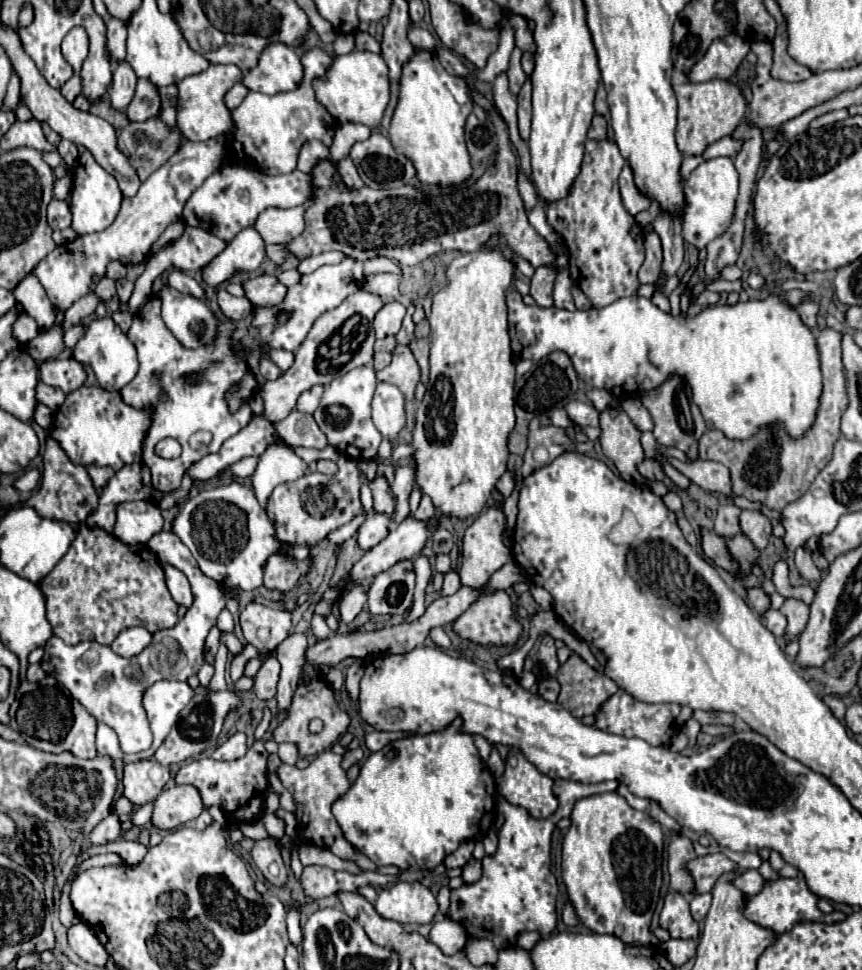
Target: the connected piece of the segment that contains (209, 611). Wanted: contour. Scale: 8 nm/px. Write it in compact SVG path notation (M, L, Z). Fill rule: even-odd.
M159 532L147 546L167 564L179 568L191 582L193 588L193 606L181 618L181 622L171 630L157 630L153 634L153 642L135 658L131 664L115 654L109 646L95 644L95 642L79 642L75 646L65 644L61 638L51 636L45 644L45 656L41 666L47 674L55 676L75 700L79 700L97 722L109 724L121 742L121 750L125 754L137 754L151 746L151 730L141 708L141 696L147 686L159 680L187 680L189 676L197 674L203 664L203 644L209 628L217 622L219 612L225 608L225 594L221 586L207 578L195 558L191 556L189 548L175 536L173 532Z

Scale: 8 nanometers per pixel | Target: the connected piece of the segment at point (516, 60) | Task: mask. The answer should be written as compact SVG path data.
M513 50L511 54L511 64L509 64L509 70L507 70L507 76L509 76L509 86L523 86L525 82L525 72L521 68L521 50Z

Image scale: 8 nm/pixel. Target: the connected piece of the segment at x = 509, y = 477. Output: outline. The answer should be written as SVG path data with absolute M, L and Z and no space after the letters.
M505 472L501 478L499 478L499 482L497 482L497 492L503 496L503 498L507 498L511 492L513 492L513 486L515 486L515 478L513 478L513 472Z

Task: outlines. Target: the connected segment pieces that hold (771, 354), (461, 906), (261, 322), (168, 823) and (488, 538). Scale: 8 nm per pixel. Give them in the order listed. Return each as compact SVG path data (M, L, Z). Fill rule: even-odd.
M509 292L507 294L507 306L509 306L509 334L511 334L511 348L515 358L525 358L527 352L525 348L529 346L529 360L539 360L543 356L547 356L553 350L561 350L565 352L571 362L573 368L577 372L577 376L585 382L591 384L593 388L603 388L615 396L623 398L637 398L653 388L657 388L657 384L663 384L673 372L685 376L693 388L693 400L695 404L701 408L701 414L705 418L707 428L717 428L721 430L725 436L733 438L733 440L745 440L745 436L753 436L753 432L757 432L757 428L761 426L769 426L777 420L781 420L781 424L787 428L787 432L791 436L801 436L803 432L807 432L815 420L815 412L817 412L817 404L819 404L819 396L821 396L821 370L819 370L819 356L817 356L817 346L815 346L815 336L813 332L799 320L797 312L789 306L785 306L779 296L769 296L767 300L749 300L749 302L739 302L735 306L709 306L705 308L701 314L687 318L687 316L677 316L673 318L671 314L661 312L649 298L641 298L641 296L629 296L629 298L621 298L615 300L613 304L605 306L605 308L589 308L589 310L559 310L559 308L537 308L537 306L525 306L521 300L519 292Z
M555 780L555 796L559 808L545 820L537 820L525 812L525 808L509 804L505 798L499 798L497 810L505 816L505 824L499 832L499 848L493 856L483 858L483 878L477 884L465 884L457 890L451 890L451 908L449 918L463 924L471 938L489 938L499 950L515 946L515 936L525 930L537 930L541 936L549 936L557 924L555 898L557 882L551 874L551 834L555 824L571 814L571 808L577 800L617 790L619 782L599 782L599 784L581 784L575 780Z
M345 258L335 266L321 266L317 272L301 276L301 282L288 288L284 300L275 307L257 307L253 316L253 328L257 328L258 340L262 343L262 353L269 353L272 349L295 350L305 340L307 332L311 330L313 322L327 310L341 304L349 294L357 292L363 286L363 262ZM280 311L289 311L289 319L283 324L277 323Z
M173 786L163 790L155 800L151 822L161 830L171 830L195 820L203 808L201 796L193 786Z
M487 508L465 532L463 538L463 566L458 574L462 585L483 590L488 584L490 576L513 557L510 547L503 544L501 534L505 528L505 514L501 508Z

